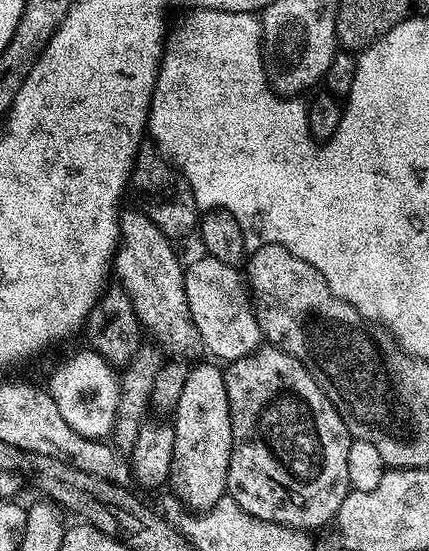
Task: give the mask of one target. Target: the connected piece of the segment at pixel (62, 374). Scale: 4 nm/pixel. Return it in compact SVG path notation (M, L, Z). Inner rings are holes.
M93 348L75 353L67 359L47 382L47 389L61 416L71 429L83 437L106 439L115 427L116 412L119 409L121 386L106 358Z

